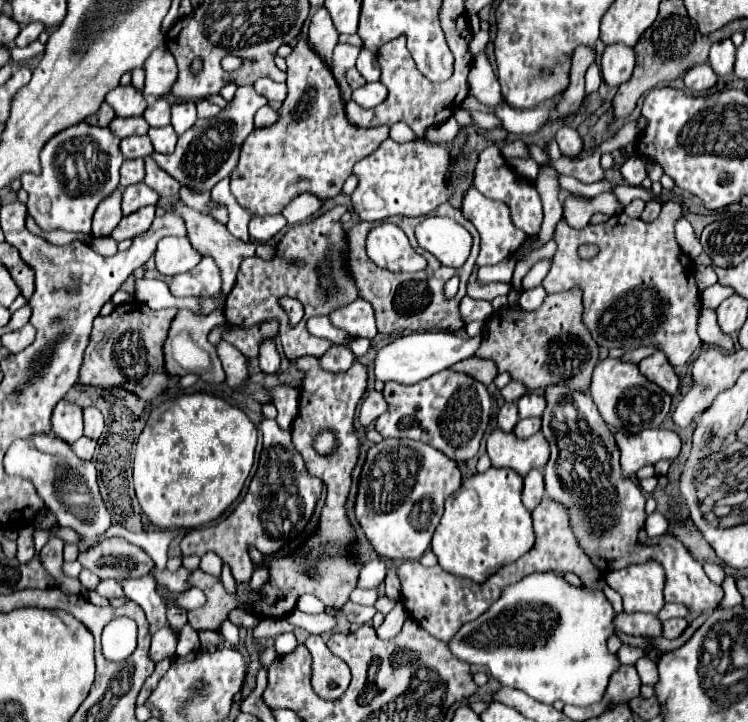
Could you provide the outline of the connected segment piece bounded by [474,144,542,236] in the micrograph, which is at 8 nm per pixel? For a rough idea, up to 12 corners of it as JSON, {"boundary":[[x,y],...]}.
{"boundary":[[494,144],[484,148],[474,186],[516,210],[516,228],[538,234],[536,184],[510,168]]}

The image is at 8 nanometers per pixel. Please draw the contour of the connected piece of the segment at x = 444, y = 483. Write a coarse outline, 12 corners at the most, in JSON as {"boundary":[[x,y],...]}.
{"boundary":[[416,440],[368,450],[356,518],[380,556],[420,560],[458,464]]}

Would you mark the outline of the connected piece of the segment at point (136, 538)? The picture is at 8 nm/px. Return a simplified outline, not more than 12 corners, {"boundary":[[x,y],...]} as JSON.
{"boundary":[[116,524],[108,536],[152,552],[156,568],[166,568],[170,540],[178,532],[130,532]]}

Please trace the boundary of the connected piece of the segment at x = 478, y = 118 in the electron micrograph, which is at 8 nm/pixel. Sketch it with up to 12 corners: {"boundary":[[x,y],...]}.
{"boundary":[[470,112],[480,128],[502,126],[494,116],[486,116],[482,112]]}

